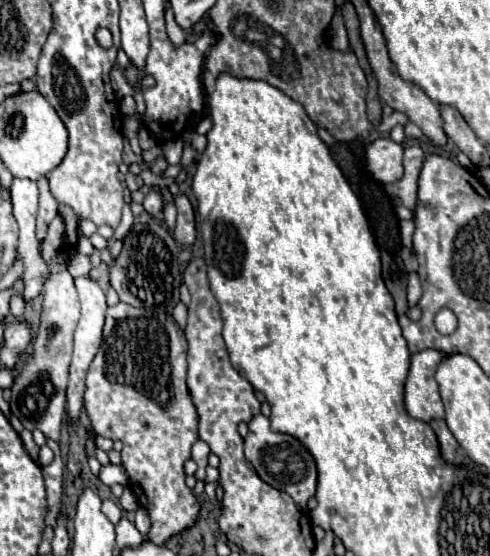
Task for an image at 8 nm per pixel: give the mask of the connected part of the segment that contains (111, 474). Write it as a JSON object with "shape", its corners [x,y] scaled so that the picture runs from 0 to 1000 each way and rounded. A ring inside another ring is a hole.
{"shape":[[[208,838],[204,849],[204,867],[216,874],[233,874],[233,871],[261,871],[261,853],[249,838]]]}

